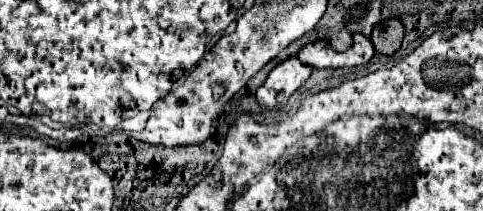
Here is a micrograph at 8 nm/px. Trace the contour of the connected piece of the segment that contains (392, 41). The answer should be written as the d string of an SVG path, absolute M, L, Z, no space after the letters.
M387 20L383 24L377 24L371 34L371 42L375 46L377 54L393 56L403 40L403 24L399 20Z

